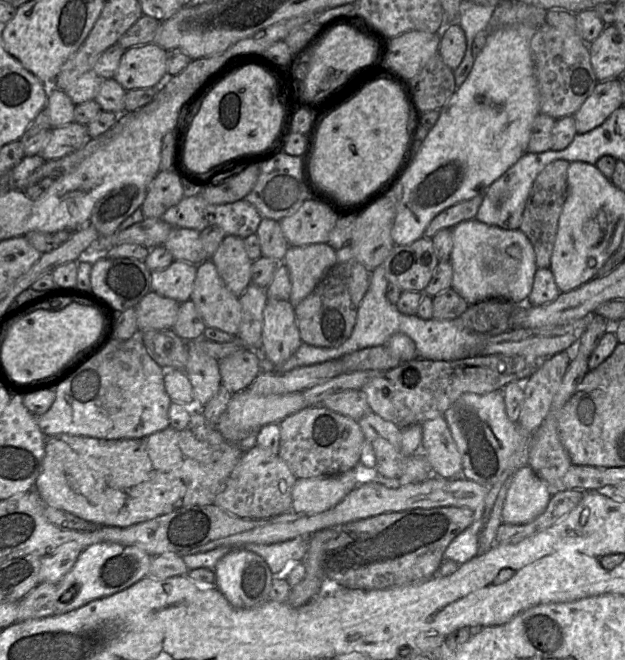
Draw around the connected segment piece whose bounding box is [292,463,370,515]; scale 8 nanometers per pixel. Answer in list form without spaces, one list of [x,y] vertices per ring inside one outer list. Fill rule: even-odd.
[[[360,463],[344,473],[298,479],[292,490],[293,513],[318,514],[335,507],[359,484],[368,481],[368,470]]]

